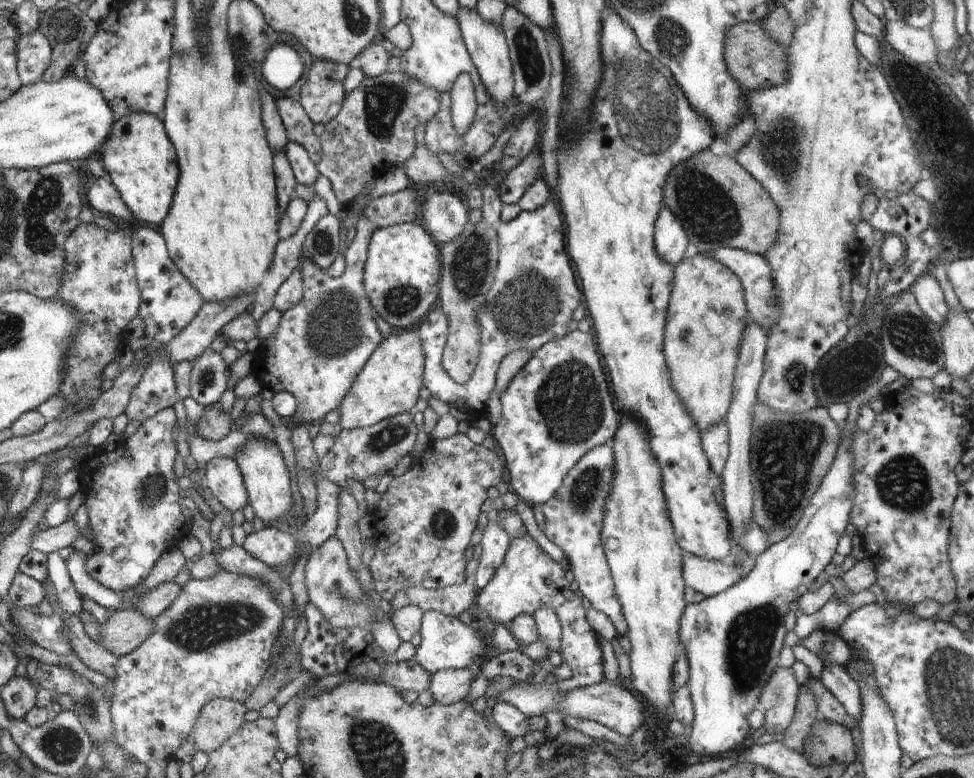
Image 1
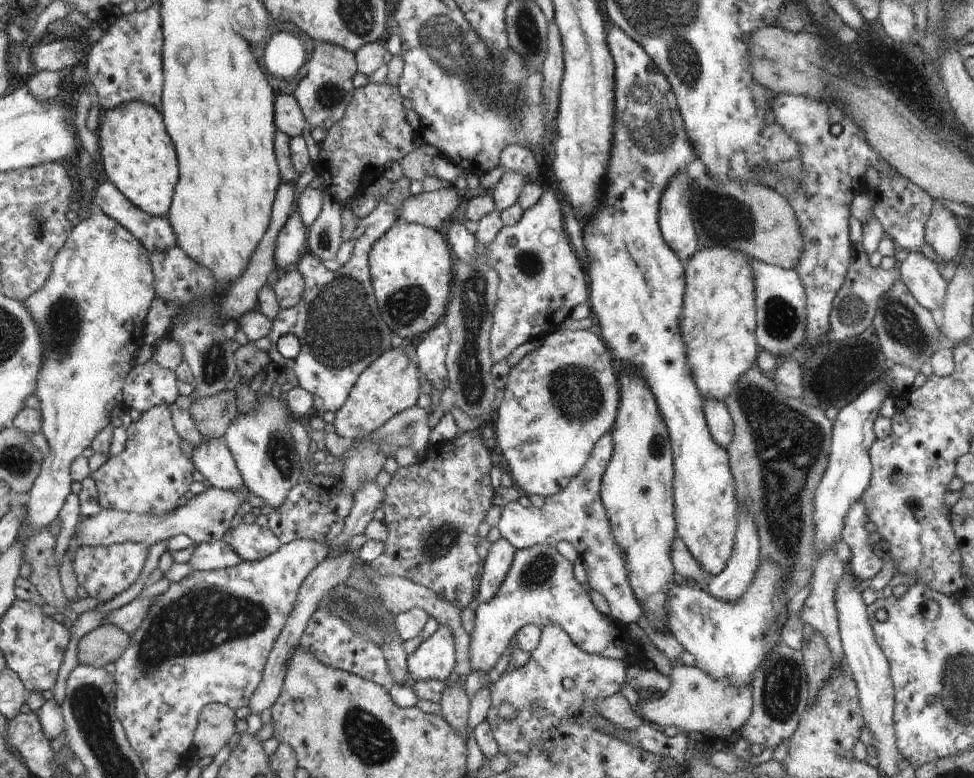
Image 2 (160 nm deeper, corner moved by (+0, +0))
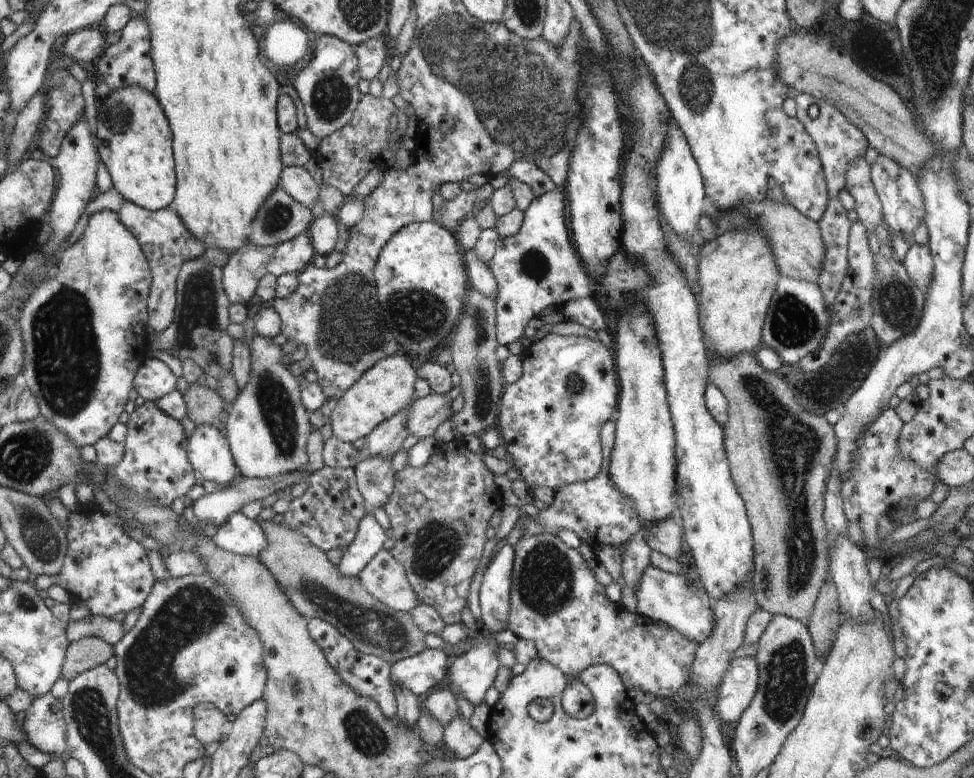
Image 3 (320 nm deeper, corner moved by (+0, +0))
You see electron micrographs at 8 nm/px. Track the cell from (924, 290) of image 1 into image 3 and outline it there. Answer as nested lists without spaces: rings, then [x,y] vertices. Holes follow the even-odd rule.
[[[911,240],[908,252],[901,263],[906,267],[913,283],[916,283],[923,291],[926,290],[933,273],[930,249],[926,245],[920,245]]]

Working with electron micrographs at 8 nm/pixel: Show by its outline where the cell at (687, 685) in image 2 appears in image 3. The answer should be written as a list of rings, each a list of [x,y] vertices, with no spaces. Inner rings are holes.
[[[755,656],[731,660],[718,687],[716,708],[724,722],[736,722],[751,703],[759,685],[759,668]]]

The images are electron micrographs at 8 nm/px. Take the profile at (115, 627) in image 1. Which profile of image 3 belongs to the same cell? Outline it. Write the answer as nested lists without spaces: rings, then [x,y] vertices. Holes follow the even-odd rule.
[[[88,637],[72,641],[66,649],[59,678],[70,682],[95,665],[104,665],[114,653],[114,647],[99,638]]]

